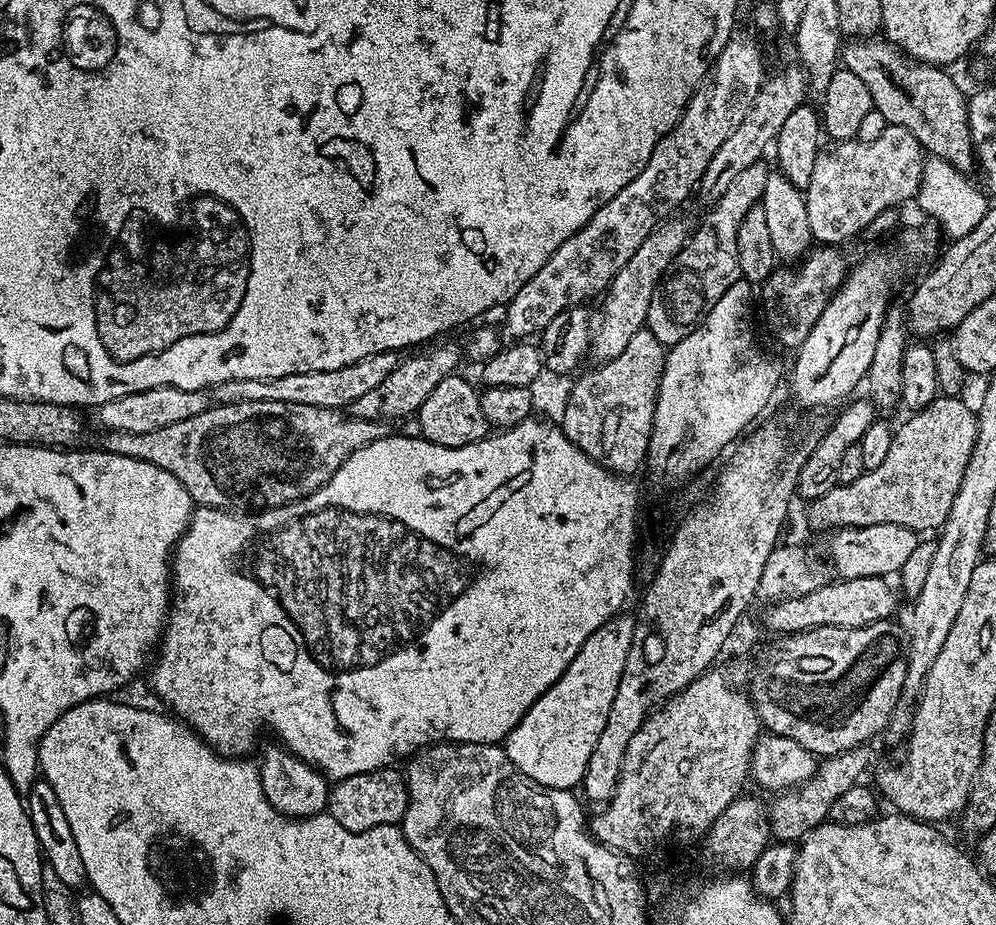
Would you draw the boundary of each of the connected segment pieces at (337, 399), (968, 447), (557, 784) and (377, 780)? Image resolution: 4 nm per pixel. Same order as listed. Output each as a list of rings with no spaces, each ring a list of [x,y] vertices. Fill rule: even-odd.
[[[399,351],[374,354],[370,358],[362,358],[350,366],[342,366],[338,370],[318,370],[310,374],[286,374],[286,378],[270,378],[269,380],[227,380],[224,384],[215,385],[210,396],[216,404],[239,404],[242,400],[265,400],[266,402],[298,402],[302,406],[318,406],[319,408],[347,409],[347,404],[360,400],[363,396],[375,393],[380,383],[400,365],[402,356]]]
[[[939,395],[925,408],[921,408],[908,420],[904,421],[893,431],[889,453],[886,454],[885,461],[875,470],[865,472],[858,479],[850,484],[839,483],[834,490],[844,496],[852,496],[848,500],[848,508],[856,512],[856,520],[848,520],[851,528],[862,530],[872,525],[892,524],[902,525],[911,528],[915,532],[920,532],[920,524],[912,526],[912,520],[906,520],[906,514],[912,513],[914,506],[930,506],[930,486],[944,482],[942,478],[952,478],[956,464],[960,462],[960,475],[967,477],[967,466],[971,458],[971,452],[975,446],[978,430],[978,417],[975,409],[970,408],[961,397]]]
[[[624,615],[611,616],[598,630],[594,630],[594,634],[590,634],[590,638],[586,638],[562,678],[558,678],[556,685],[546,690],[546,694],[542,694],[542,698],[538,698],[538,702],[530,706],[519,726],[506,737],[506,751],[510,762],[514,762],[514,766],[522,770],[522,774],[528,775],[542,787],[572,790],[584,779],[590,754],[594,754],[594,746],[598,743],[602,730],[606,730],[606,718],[610,718],[610,706],[614,706],[614,694],[618,694],[618,682],[622,678],[622,670],[626,666],[634,638],[637,617]]]
[[[395,767],[380,768],[377,772],[363,772],[337,780],[328,793],[327,815],[332,816],[346,830],[365,832],[383,824],[399,825],[408,805],[408,785],[405,777],[396,773]]]

